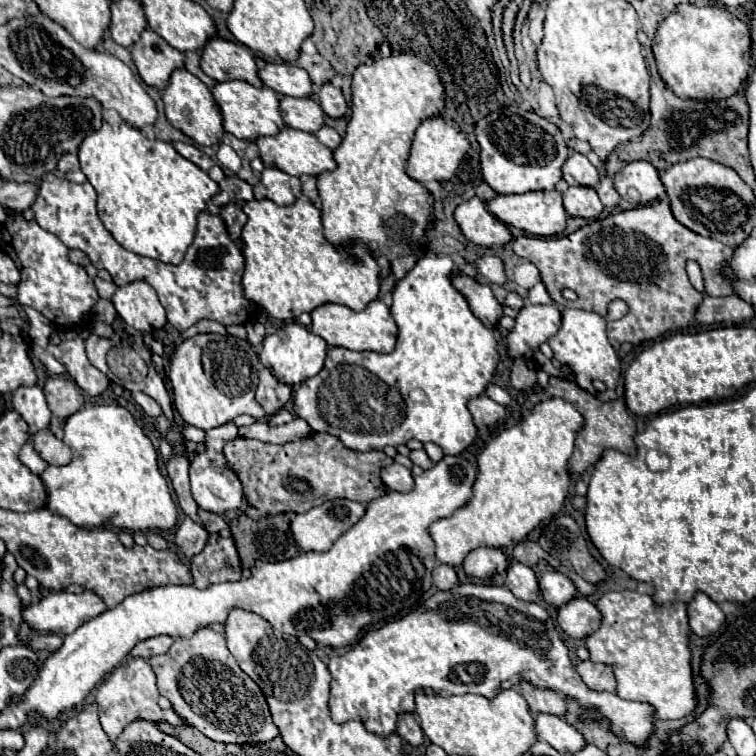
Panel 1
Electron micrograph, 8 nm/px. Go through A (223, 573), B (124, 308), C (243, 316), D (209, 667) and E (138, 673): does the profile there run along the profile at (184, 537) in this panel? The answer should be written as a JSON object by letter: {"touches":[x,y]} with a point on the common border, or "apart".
{"A":{"touches":[202,549]},"B":"apart","C":"apart","D":"apart","E":"apart"}

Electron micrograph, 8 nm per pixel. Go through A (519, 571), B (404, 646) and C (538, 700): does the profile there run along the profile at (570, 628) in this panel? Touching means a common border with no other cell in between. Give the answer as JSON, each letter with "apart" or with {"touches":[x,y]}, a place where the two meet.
{"A":"apart","B":{"touches":[557,624]},"C":"apart"}

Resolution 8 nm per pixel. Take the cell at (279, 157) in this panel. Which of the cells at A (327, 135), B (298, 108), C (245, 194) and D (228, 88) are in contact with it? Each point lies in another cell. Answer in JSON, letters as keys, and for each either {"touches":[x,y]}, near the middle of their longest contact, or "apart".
{"A":{"touches":[322,142]},"B":{"touches":[300,130]},"C":"apart","D":{"touches":[269,135]}}

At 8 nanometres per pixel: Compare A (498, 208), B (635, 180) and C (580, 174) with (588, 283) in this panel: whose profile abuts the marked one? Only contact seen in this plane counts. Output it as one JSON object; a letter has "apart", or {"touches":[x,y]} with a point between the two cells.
{"A":{"touches":[540,236]},"B":{"touches":[647,203]},"C":"apart"}

